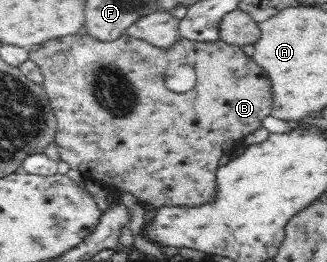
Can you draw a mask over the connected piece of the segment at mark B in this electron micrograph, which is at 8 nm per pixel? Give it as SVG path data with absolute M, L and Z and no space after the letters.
M125 33L110 42L97 41L91 38L89 34L84 36L75 34L46 41L37 50L28 50L28 60L33 61L45 76L42 86L56 117L57 129L54 141L58 145L58 152L62 161L69 163L70 169L80 171L86 178L97 181L109 190L120 192L126 188L127 192L134 195L141 204L151 205L155 210L161 209L161 207L173 207L173 205L185 205L185 207L205 205L207 201L211 201L211 197L215 197L215 181L217 181L215 169L219 167L219 159L229 155L231 149L237 147L237 143L243 141L247 135L260 129L263 120L267 116L271 116L272 112L271 80L268 79L267 72L255 64L251 56L241 50L241 46L225 43L221 39L217 41L191 41L179 37L175 47L179 47L179 55L177 55L179 64L187 65L195 71L197 85L192 90L185 92L171 91L164 82L165 71L168 69L167 63L173 61L173 57L175 57L173 46L169 48L155 47L148 41L127 36Z

